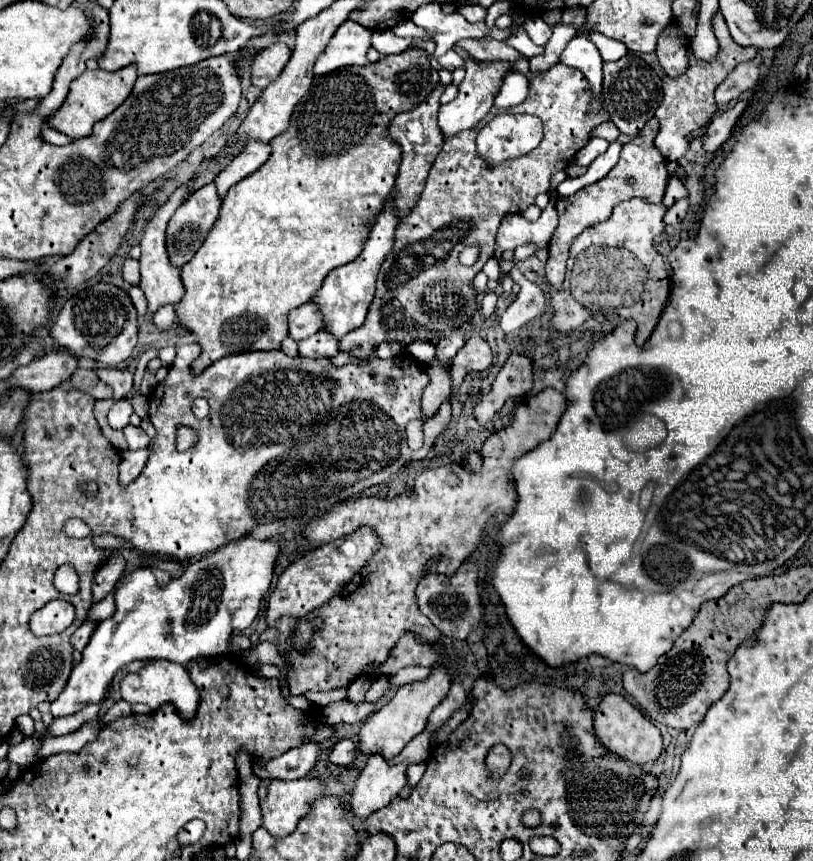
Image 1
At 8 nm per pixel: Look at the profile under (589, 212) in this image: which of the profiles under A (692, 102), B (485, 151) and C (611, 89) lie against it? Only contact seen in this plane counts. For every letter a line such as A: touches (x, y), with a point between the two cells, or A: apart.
A: touches (654, 142)
B: apart
C: touches (644, 125)

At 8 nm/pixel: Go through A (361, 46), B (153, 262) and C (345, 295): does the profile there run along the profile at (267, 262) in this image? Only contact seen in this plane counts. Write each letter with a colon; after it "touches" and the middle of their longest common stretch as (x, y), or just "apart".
A: touches (340, 68)
B: touches (182, 287)
C: touches (360, 250)

